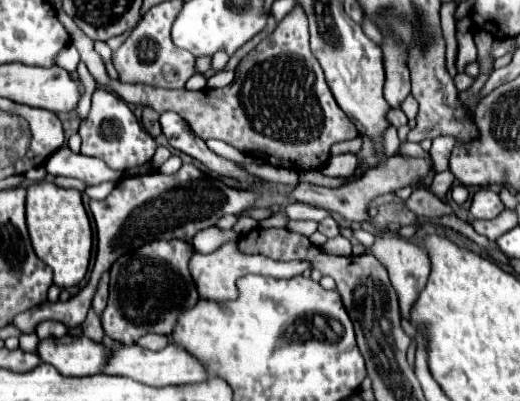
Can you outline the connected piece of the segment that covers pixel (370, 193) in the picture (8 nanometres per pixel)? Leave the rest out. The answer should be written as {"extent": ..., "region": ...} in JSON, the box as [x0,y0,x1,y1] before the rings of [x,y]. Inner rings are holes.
{"extent":[287,155,429,223],"region":[[[397,155],[397,157],[389,157],[385,167],[369,169],[359,181],[355,181],[351,185],[329,189],[329,187],[317,187],[317,185],[309,185],[309,183],[299,183],[295,189],[287,191],[287,199],[307,203],[307,205],[315,205],[315,207],[325,207],[325,209],[329,209],[331,213],[335,213],[339,217],[345,217],[345,219],[355,221],[355,223],[361,223],[361,221],[369,219],[367,205],[369,205],[371,199],[375,199],[377,195],[389,193],[389,191],[397,191],[399,187],[411,185],[415,179],[419,179],[421,175],[427,175],[427,173],[429,173],[429,159],[415,159],[415,157],[405,159],[405,157]]]}

